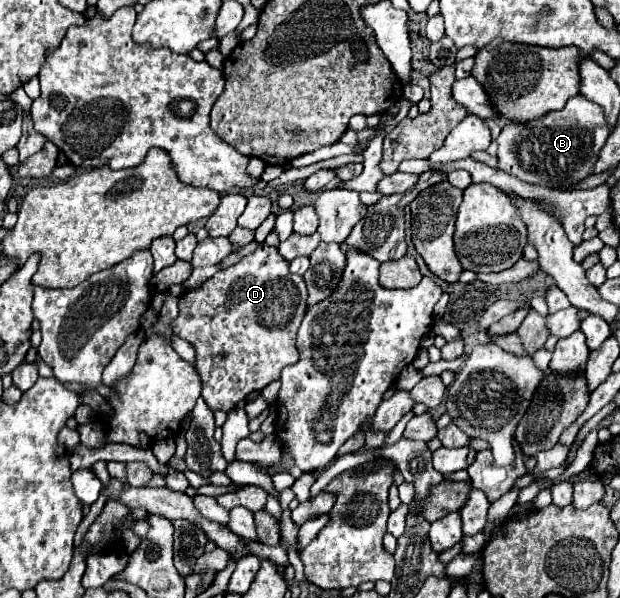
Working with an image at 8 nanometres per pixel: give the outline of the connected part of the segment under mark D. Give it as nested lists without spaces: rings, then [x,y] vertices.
[[[258,246],[252,254],[244,256],[236,264],[216,272],[200,288],[188,290],[180,296],[180,314],[170,324],[172,332],[196,350],[196,372],[202,382],[202,398],[212,412],[232,410],[254,390],[262,390],[270,382],[280,378],[282,368],[298,362],[296,332],[306,314],[306,284],[302,276],[288,270],[288,262],[282,260],[276,246]]]

